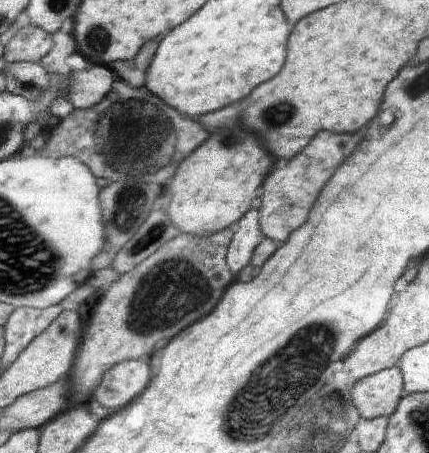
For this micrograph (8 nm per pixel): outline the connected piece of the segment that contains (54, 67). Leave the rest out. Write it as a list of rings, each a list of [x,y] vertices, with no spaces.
[[[63,31],[53,34],[52,41],[54,47],[43,59],[43,65],[47,72],[69,76],[73,71],[72,59],[78,51],[77,41],[72,34],[65,34]]]

